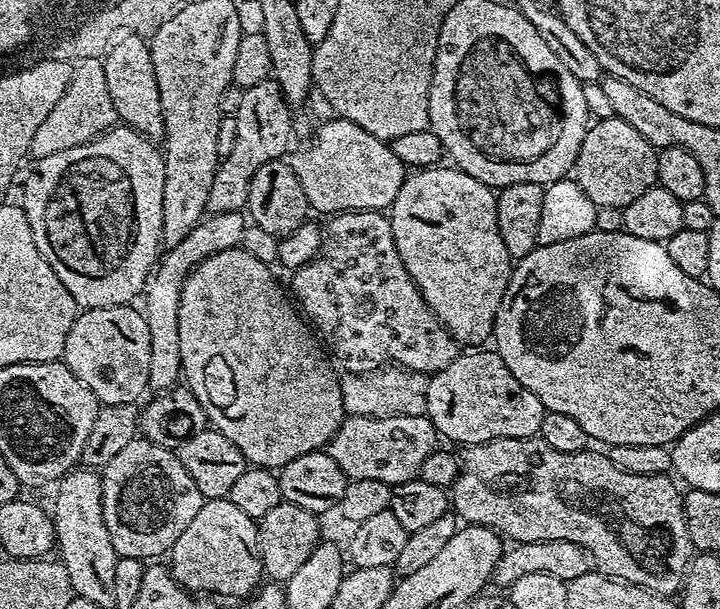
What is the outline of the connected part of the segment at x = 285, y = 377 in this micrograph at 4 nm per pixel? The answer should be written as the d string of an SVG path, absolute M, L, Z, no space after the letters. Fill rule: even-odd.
M231 248L204 260L203 263L193 269L191 275L185 281L182 298L180 299L179 333L182 341L182 376L186 381L187 387L203 397L213 409L216 407L236 427L230 430L227 429L226 435L242 450L242 454L248 459L249 465L269 470L281 470L287 467L288 464L321 451L325 445L335 439L346 419L346 413L342 402L340 376L338 372L332 369L333 361L326 355L317 333L310 327L307 319L294 307L289 293L287 291L284 293L280 289L280 284L272 277L271 270L272 268L267 263L258 261L258 259L251 257L250 254L240 248Z

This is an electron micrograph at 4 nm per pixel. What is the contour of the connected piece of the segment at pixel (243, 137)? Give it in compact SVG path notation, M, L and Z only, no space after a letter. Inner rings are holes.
M271 78L258 82L256 86L250 86L239 93L240 101L236 104L236 129L232 132L232 145L228 152L223 153L222 159L216 166L214 174L214 186L210 186L208 195L208 212L240 212L248 203L250 194L250 178L258 174L258 169L266 166L266 162L274 162L281 159L288 148L288 139L292 136L292 118L290 107L284 100L283 94L275 81Z

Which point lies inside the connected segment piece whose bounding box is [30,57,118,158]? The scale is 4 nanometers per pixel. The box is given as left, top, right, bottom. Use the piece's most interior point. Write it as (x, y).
(85, 111)

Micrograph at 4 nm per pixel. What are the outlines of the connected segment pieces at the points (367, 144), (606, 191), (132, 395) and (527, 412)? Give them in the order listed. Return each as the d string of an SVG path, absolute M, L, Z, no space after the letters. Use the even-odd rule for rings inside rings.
M331 118L312 136L312 141L290 160L298 182L302 182L302 190L306 190L308 207L313 213L328 212L384 212L391 209L394 198L398 198L398 190L406 179L405 165L394 154L391 143L379 140L374 134L362 130L362 126L354 126L354 122Z
M615 118L597 120L584 135L578 150L574 179L580 189L594 202L597 208L619 208L634 202L646 190L657 183L656 158L658 152L626 122Z
M110 306L77 315L74 326L70 326L70 334L66 338L63 363L68 365L68 369L97 396L104 406L135 405L136 399L143 392L149 391L150 330L143 315L137 309L135 312L134 309L135 307L132 306Z
M476 350L473 356L463 356L445 368L436 377L428 380L428 410L426 416L436 427L437 433L459 446L490 445L497 441L531 440L541 435L546 410L502 362L500 353L495 350Z

